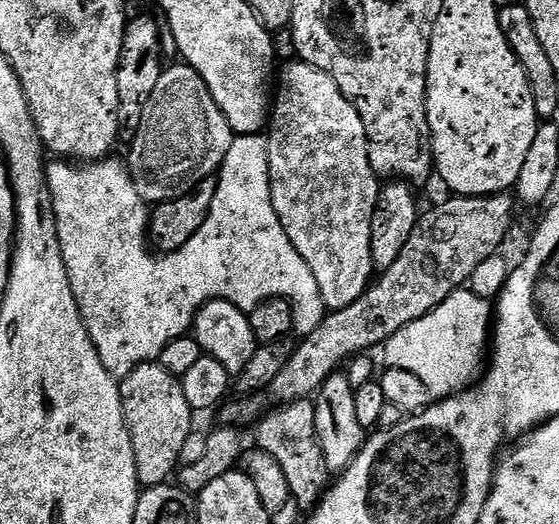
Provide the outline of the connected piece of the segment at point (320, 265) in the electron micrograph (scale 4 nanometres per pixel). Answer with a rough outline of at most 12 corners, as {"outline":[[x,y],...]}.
{"outline":[[282,68],[267,175],[328,311],[372,279],[381,179],[357,108]]}

